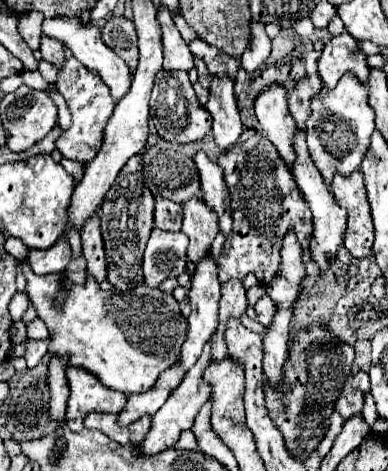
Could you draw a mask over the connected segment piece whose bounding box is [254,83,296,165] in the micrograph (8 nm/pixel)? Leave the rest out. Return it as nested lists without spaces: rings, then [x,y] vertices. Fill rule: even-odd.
[[[274,83],[258,93],[254,99],[254,111],[262,131],[274,143],[280,157],[290,165],[294,161],[292,137],[296,133],[296,121],[288,111],[286,95],[288,91],[282,85]]]

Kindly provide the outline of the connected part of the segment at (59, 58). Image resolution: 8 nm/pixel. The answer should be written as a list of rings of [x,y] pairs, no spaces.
[[[42,35],[40,51],[42,51],[42,59],[48,61],[50,65],[54,65],[54,67],[60,67],[64,63],[64,47],[62,47],[62,43],[50,39],[48,35]]]

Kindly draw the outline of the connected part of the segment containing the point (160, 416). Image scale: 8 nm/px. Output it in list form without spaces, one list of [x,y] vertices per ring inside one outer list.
[[[206,341],[202,355],[200,355],[198,361],[194,363],[194,367],[184,375],[180,387],[176,387],[176,389],[172,391],[172,395],[168,397],[168,401],[162,405],[162,409],[160,409],[156,415],[152,415],[150,433],[146,435],[146,439],[144,439],[140,445],[136,445],[144,455],[156,455],[156,453],[160,453],[160,451],[164,451],[164,449],[168,449],[168,447],[174,447],[174,443],[178,441],[180,433],[182,433],[184,429],[190,429],[190,427],[194,425],[194,417],[198,415],[200,407],[202,407],[202,405],[208,401],[208,397],[210,397],[210,385],[202,379],[204,369],[210,365],[210,349],[212,349],[212,341]]]

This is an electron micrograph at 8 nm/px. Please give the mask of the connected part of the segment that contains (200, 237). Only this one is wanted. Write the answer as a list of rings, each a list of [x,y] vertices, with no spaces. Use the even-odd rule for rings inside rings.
[[[188,199],[184,205],[182,231],[190,237],[188,245],[188,271],[196,269],[196,263],[210,251],[210,245],[218,233],[218,215],[204,199]]]

